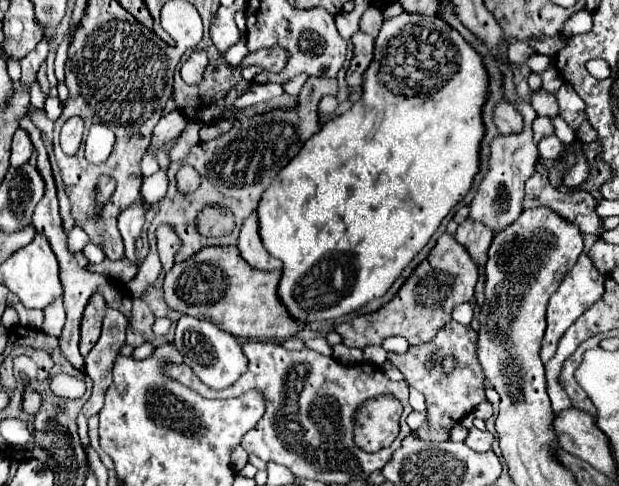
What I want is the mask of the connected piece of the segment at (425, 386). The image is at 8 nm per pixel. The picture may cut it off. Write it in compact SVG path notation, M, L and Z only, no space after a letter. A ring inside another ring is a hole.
M452 320L444 328L440 328L440 332L432 342L422 346L412 346L406 354L392 354L392 352L388 354L388 360L396 368L400 368L400 372L406 376L406 382L424 394L428 423L415 431L420 439L433 442L448 440L454 424L460 422L464 416L468 416L474 410L474 406L486 400L484 396L486 378L476 358L476 338L478 336L470 326L462 326ZM444 356L458 358L458 366L452 374L444 374L440 368Z

